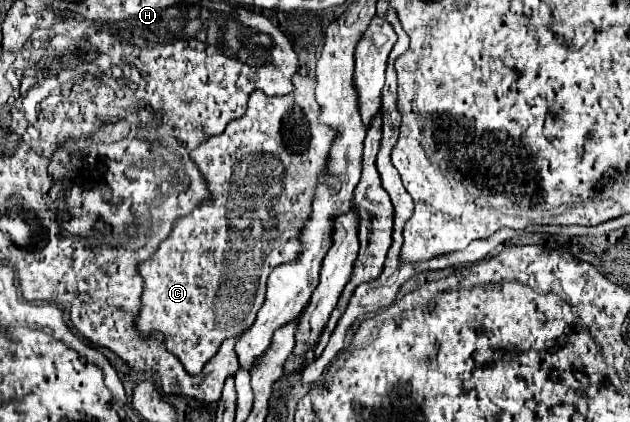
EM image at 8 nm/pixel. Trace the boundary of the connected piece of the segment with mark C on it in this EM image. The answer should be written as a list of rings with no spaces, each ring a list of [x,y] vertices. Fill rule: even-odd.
[[[295,74],[293,76],[293,86],[295,90],[287,96],[275,96],[275,98],[269,98],[265,94],[261,94],[261,90],[255,90],[251,96],[249,96],[249,104],[247,104],[247,112],[237,118],[237,120],[231,120],[225,128],[223,134],[219,136],[211,136],[211,138],[205,138],[193,152],[191,152],[191,160],[197,164],[199,172],[203,174],[205,182],[207,182],[207,188],[211,192],[211,198],[203,204],[199,204],[191,214],[187,216],[181,216],[177,218],[171,234],[159,244],[157,252],[145,260],[145,262],[139,262],[137,270],[145,282],[143,286],[143,294],[141,294],[141,310],[135,318],[135,330],[143,336],[143,338],[149,338],[153,332],[159,332],[163,334],[163,344],[165,348],[175,354],[179,358],[179,362],[183,364],[183,368],[189,372],[189,374],[199,374],[203,370],[203,366],[219,352],[219,346],[225,338],[237,338],[241,334],[245,334],[253,322],[255,322],[255,316],[259,312],[259,308],[263,306],[263,300],[265,300],[265,286],[267,286],[267,274],[271,274],[273,268],[281,266],[281,264],[289,264],[289,262],[295,262],[303,250],[301,242],[299,242],[299,236],[301,236],[301,230],[307,226],[309,218],[311,218],[311,204],[317,196],[317,186],[321,182],[321,178],[327,176],[327,158],[329,158],[329,148],[333,144],[333,140],[337,138],[337,132],[325,124],[319,122],[319,104],[315,100],[315,84],[317,80],[313,76],[301,76],[301,74]],[[241,152],[279,152],[277,154],[277,162],[271,166],[271,164],[261,164],[261,162],[253,162],[249,164],[249,170],[243,170],[241,172]]]

